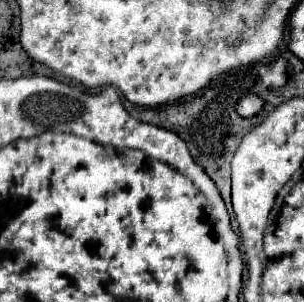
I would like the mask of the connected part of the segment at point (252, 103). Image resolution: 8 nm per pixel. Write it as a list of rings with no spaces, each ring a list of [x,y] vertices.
[[[245,95],[239,103],[237,103],[237,113],[241,117],[253,117],[261,111],[263,107],[263,99],[259,95]]]

